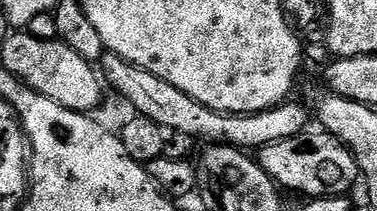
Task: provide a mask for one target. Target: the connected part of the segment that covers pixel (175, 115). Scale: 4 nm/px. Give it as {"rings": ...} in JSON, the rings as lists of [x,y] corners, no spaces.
{"rings":[[[110,51],[102,55],[99,72],[104,83],[108,87],[110,84],[134,108],[132,111],[136,115],[146,116],[162,130],[168,130],[170,133],[178,132],[181,136],[194,136],[197,140],[205,140],[204,142],[220,142],[242,150],[259,150],[268,144],[295,138],[299,133],[306,131],[311,124],[310,109],[308,112],[303,105],[289,104],[290,102],[282,102],[275,108],[252,114],[216,112],[195,102],[195,98],[183,94],[179,86],[171,86],[171,82],[163,82],[163,78],[119,58]]]}

